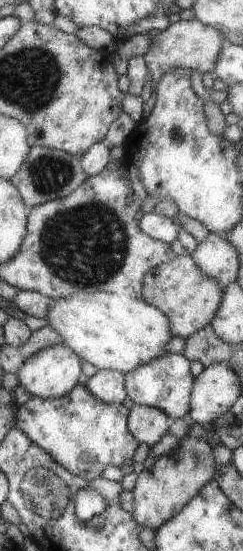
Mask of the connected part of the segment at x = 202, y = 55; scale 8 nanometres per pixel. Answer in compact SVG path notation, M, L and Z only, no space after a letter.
M180 20L169 24L155 37L150 38L149 51L141 57L146 63L149 73L149 85L154 89L154 83L160 80L161 75L173 68L189 68L199 74L212 73L225 43L223 33L213 26L206 26L203 22L193 20Z

